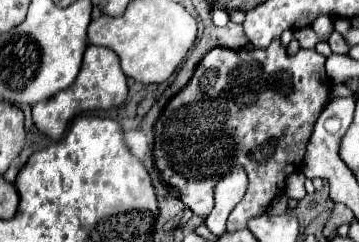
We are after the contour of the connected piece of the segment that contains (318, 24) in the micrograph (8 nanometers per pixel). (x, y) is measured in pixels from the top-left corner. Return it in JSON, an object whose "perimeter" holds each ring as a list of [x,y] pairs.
{"perimeter":[[[319,16],[319,18],[311,24],[311,28],[313,28],[313,32],[319,36],[319,40],[325,42],[325,40],[331,36],[331,32],[333,32],[333,22],[331,22],[331,18],[327,18],[327,16]]]}

